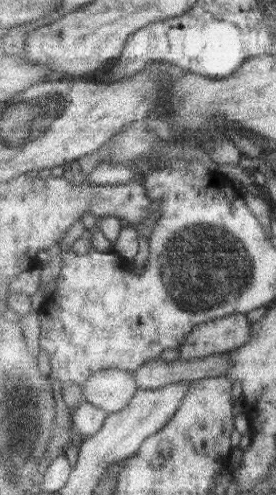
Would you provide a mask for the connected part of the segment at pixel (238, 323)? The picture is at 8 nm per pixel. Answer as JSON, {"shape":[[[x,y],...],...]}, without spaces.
{"shape":[[[245,313],[203,323],[188,336],[188,342],[179,348],[180,358],[205,358],[234,351],[252,339],[253,329],[253,322]]]}

